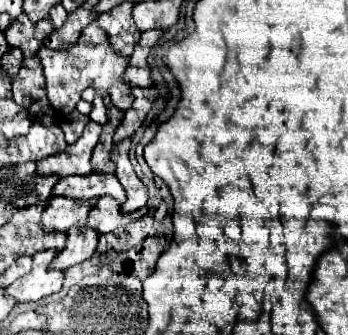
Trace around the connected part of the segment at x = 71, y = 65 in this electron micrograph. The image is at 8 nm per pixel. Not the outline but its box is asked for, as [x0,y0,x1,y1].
[37,21,133,115]

